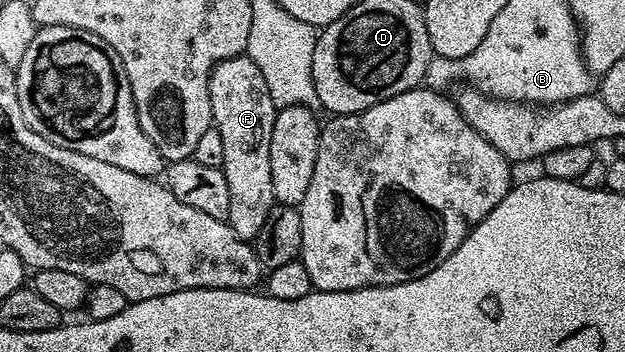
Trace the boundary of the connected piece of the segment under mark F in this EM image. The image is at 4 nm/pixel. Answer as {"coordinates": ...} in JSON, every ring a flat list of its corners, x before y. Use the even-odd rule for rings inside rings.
{"coordinates":[[243,54,228,58,214,67,210,75,210,101,214,115,213,127,218,129,220,138,224,141,224,162,221,169,224,178,228,178,228,223,230,229,242,240,253,241,268,221,270,209,276,204,272,194,272,162,268,158,268,145,272,143,272,126,276,111,272,94,268,94,268,86,264,83,264,74,260,74,260,66,256,66,250,56]]}

